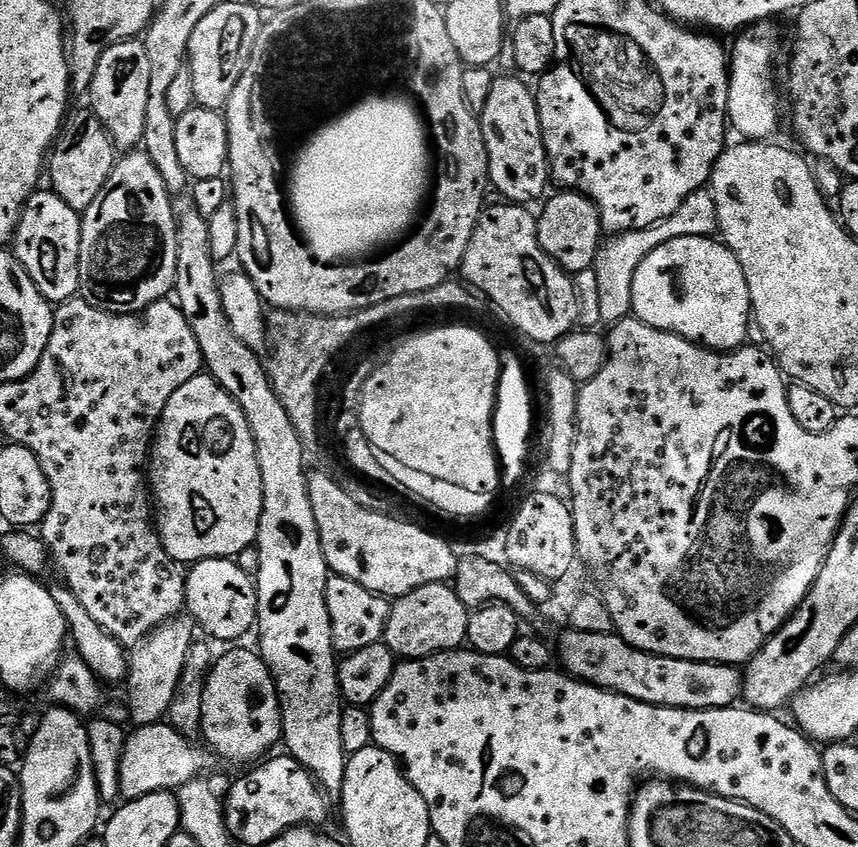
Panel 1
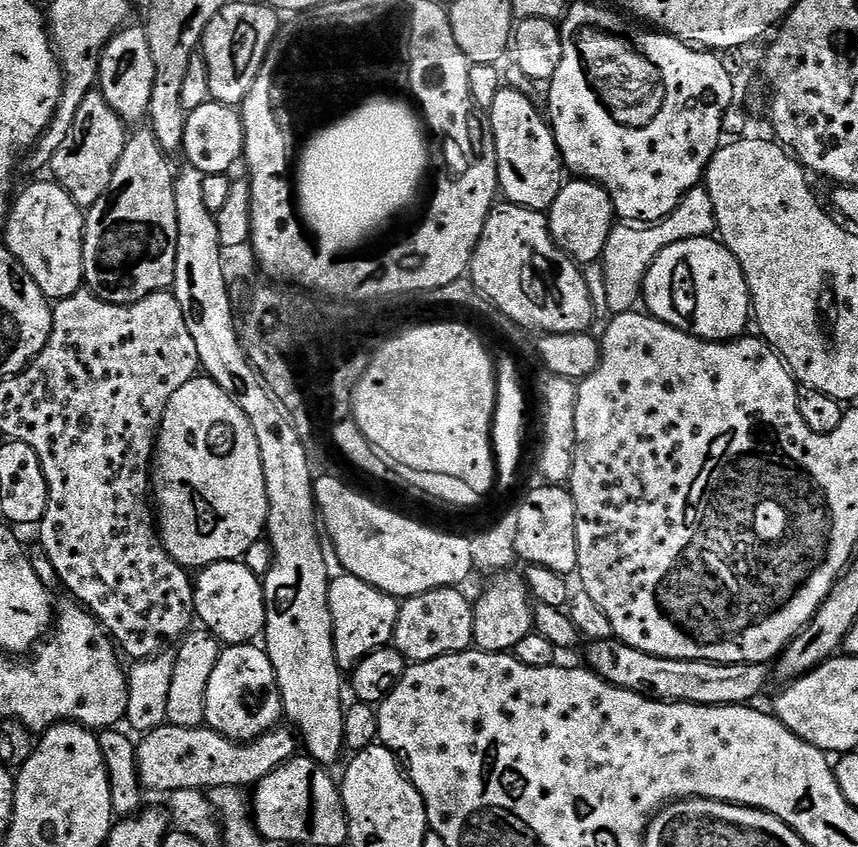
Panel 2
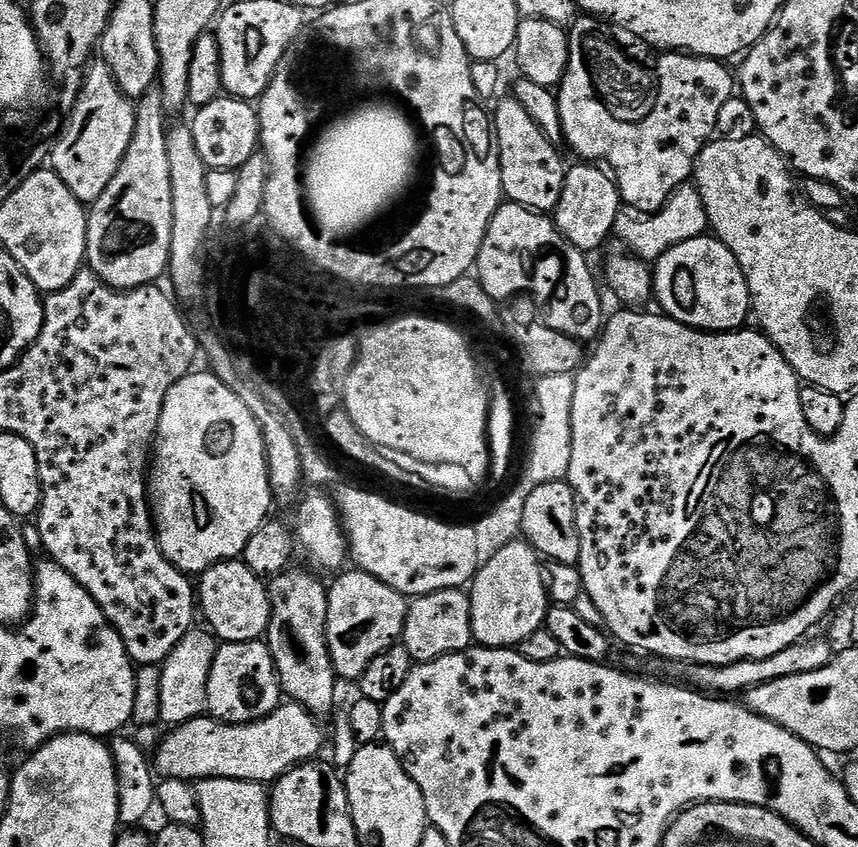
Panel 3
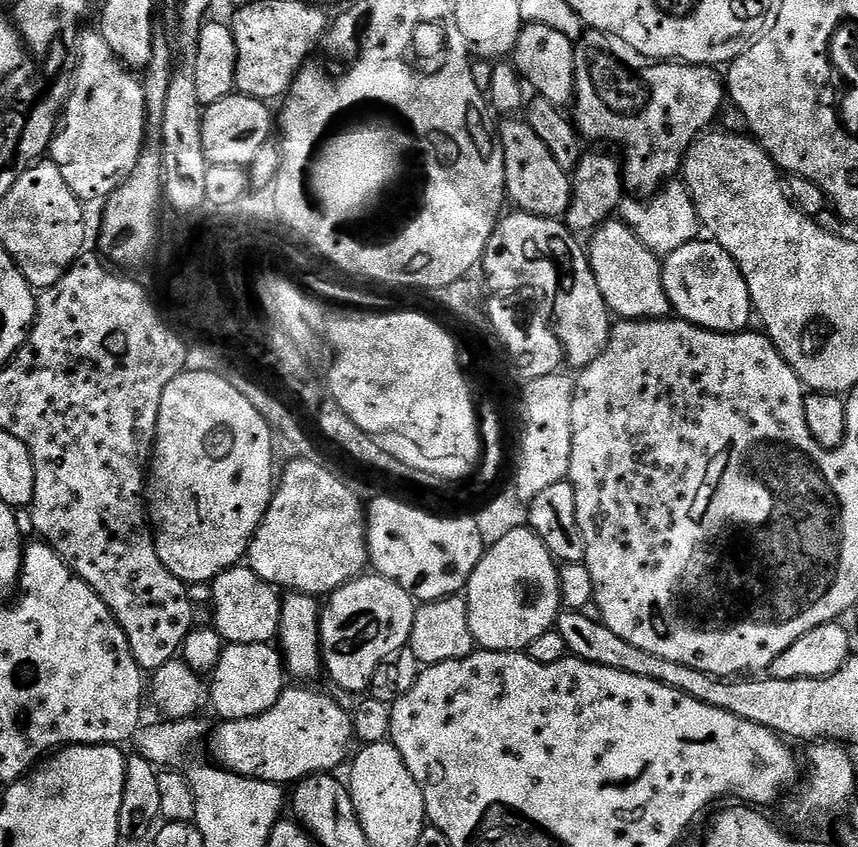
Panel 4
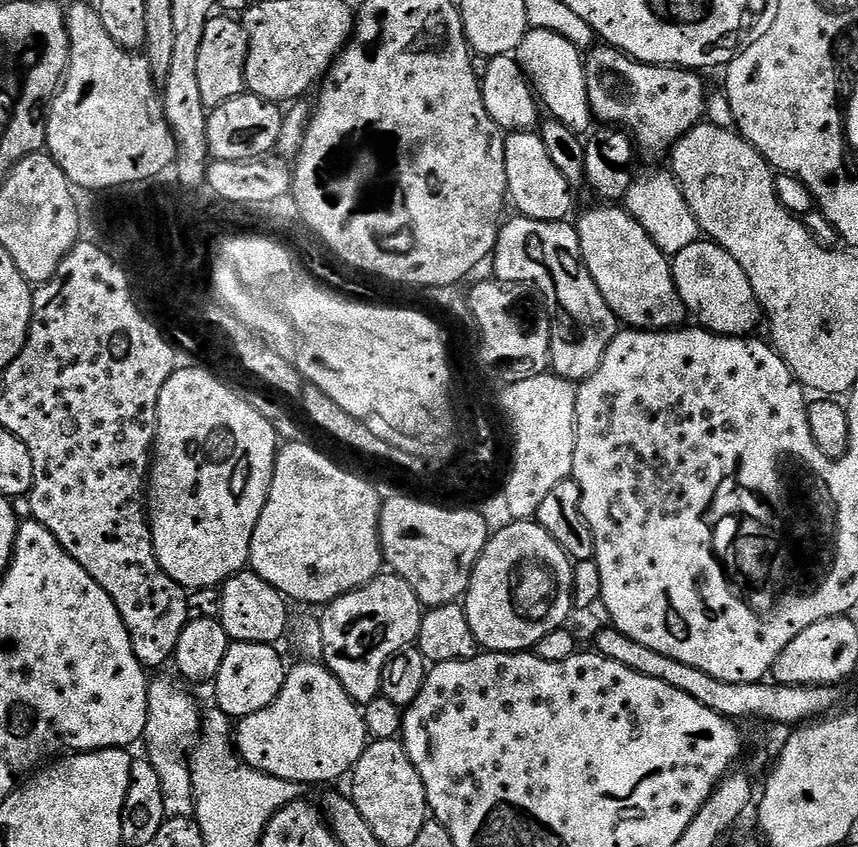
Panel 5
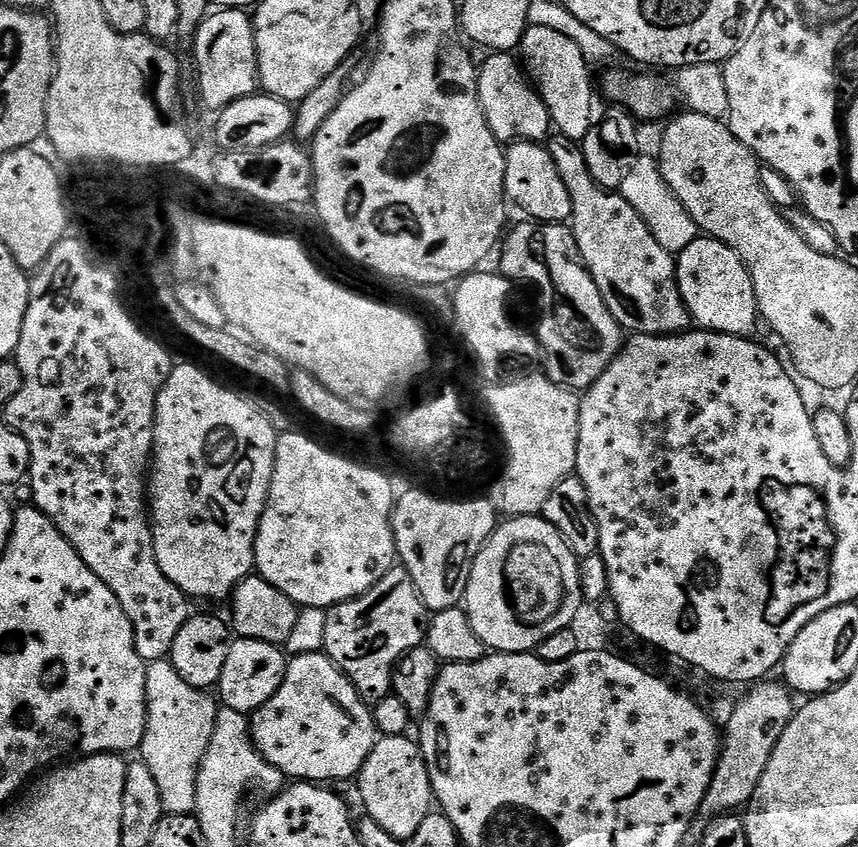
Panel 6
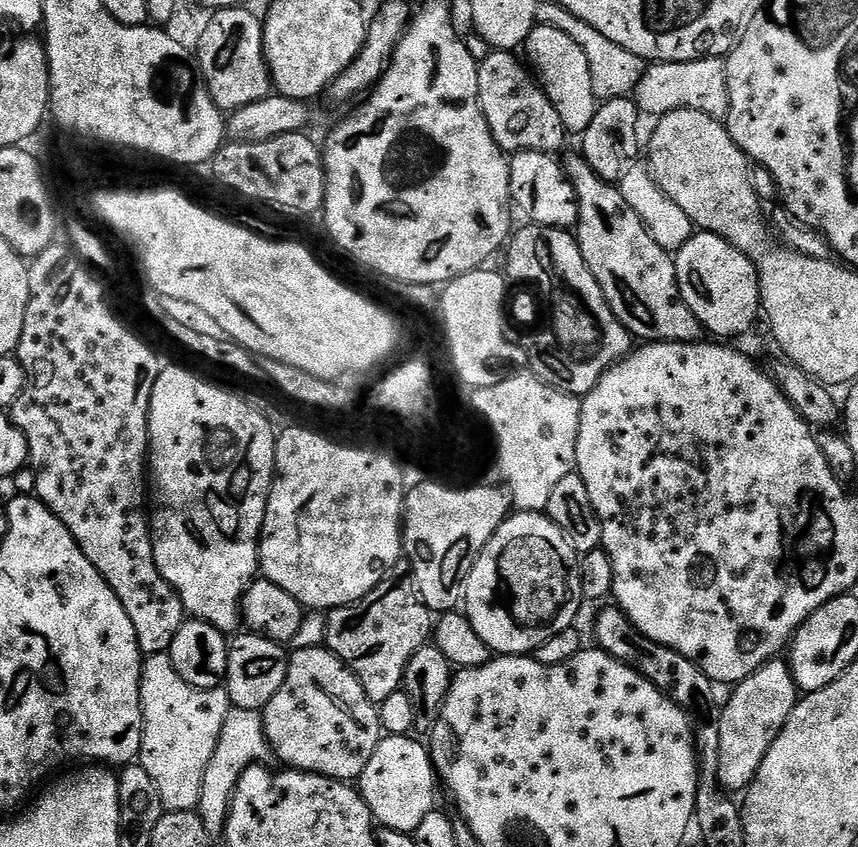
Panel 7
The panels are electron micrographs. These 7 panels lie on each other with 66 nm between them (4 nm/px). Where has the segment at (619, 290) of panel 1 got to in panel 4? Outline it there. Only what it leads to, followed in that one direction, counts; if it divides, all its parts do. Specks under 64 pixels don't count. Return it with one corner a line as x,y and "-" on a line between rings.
669,182
647,198
621,200
618,216
626,226
630,226
630,230
634,230
634,234
638,234
642,246
661,258
674,254
674,250
682,250
682,246
694,242
702,232
700,215
694,206
690,190
682,182

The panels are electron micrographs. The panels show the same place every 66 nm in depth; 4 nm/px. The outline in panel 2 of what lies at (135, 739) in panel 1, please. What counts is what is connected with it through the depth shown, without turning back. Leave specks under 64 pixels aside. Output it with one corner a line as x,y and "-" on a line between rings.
165,723
160,728
145,732
139,737
136,746
136,772
140,776
141,785
149,793
171,794
178,790
195,788
248,790
259,780
266,778
266,774
270,774
278,766
292,759
297,752
297,737
284,726
277,726
271,732
264,732
256,740
241,742
226,738
207,726
183,728

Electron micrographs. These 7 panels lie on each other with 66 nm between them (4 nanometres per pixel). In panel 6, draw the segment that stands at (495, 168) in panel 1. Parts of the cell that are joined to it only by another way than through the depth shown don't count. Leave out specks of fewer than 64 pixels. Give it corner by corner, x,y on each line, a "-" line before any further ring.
518,140
507,145
504,161
504,190
509,201
512,200
525,212
525,217
542,224
564,224
571,221
572,203
562,177
558,175
558,166
550,158
543,143
530,140

